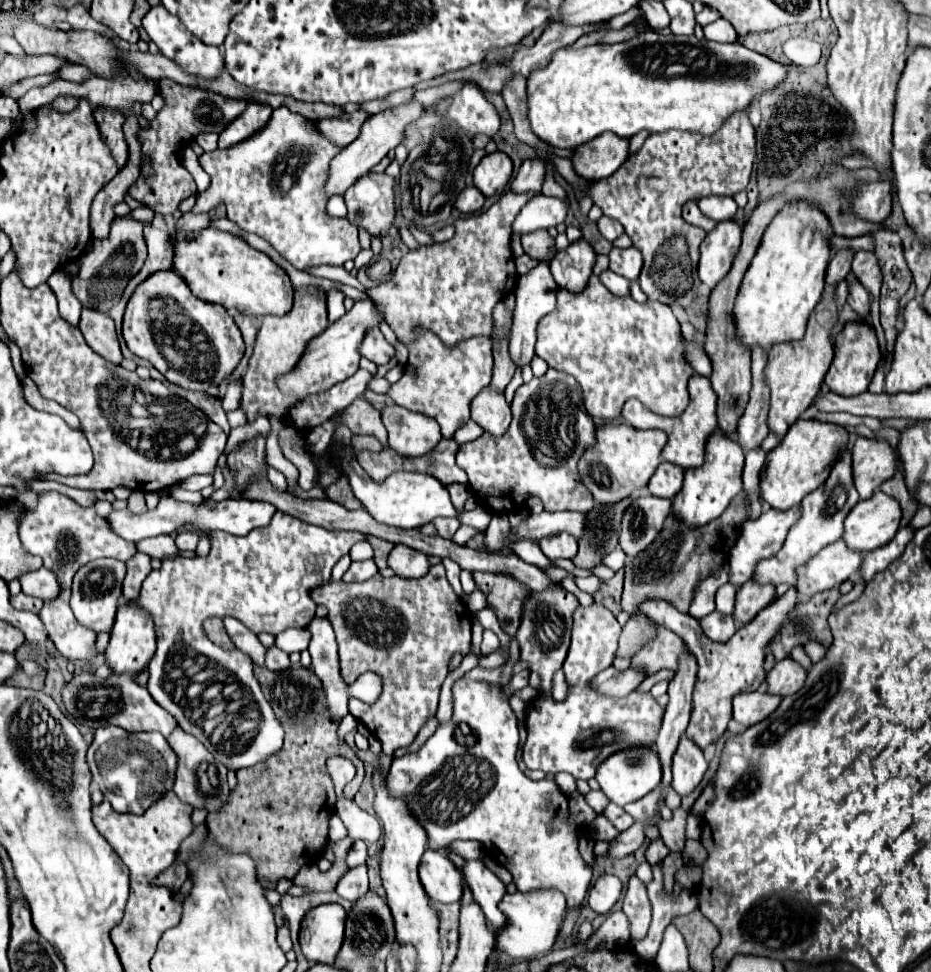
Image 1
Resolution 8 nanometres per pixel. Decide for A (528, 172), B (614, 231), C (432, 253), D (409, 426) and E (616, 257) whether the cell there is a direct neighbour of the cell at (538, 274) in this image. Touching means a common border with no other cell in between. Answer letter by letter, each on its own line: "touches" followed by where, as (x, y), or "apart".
A: apart
B: apart
C: touches (516, 283)
D: apart
E: apart

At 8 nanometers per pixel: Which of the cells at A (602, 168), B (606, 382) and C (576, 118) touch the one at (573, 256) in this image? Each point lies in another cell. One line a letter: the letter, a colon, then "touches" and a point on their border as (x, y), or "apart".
A: apart
B: touches (580, 290)
C: apart

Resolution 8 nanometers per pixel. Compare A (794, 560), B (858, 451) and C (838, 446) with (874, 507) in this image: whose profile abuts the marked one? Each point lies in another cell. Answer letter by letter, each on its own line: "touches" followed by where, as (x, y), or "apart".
A: touches (846, 516)
B: touches (870, 496)
C: apart

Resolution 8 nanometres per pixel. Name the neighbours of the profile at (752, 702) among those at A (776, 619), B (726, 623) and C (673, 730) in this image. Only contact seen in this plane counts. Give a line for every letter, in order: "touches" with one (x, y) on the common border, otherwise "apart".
A: touches (738, 694)
B: apart
C: apart

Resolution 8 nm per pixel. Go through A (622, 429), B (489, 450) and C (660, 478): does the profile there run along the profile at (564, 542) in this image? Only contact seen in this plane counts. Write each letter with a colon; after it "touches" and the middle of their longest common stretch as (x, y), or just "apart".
A: apart
B: apart
C: apart

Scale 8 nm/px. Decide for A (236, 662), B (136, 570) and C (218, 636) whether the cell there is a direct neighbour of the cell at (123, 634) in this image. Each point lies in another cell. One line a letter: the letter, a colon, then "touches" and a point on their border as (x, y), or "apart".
A: touches (151, 620)
B: touches (127, 601)
C: apart

